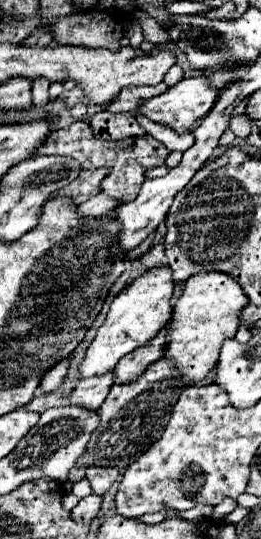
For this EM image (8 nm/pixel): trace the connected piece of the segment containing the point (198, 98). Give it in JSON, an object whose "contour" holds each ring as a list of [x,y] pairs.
{"contour":[[[219,68],[211,74],[211,78],[205,78],[205,76],[189,76],[189,78],[183,78],[179,84],[167,88],[161,96],[155,96],[151,100],[145,100],[141,104],[141,112],[151,120],[151,122],[157,122],[157,124],[163,124],[163,126],[169,126],[173,128],[177,134],[187,134],[189,128],[199,120],[199,118],[205,118],[207,112],[213,108],[219,92],[231,84],[233,80],[233,70],[227,70],[227,68]]]}

